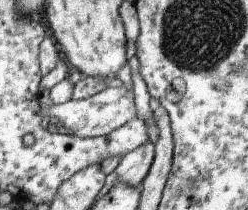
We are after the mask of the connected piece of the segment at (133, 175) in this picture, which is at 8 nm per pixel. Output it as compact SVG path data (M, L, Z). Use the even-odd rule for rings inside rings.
M147 140L137 149L126 153L115 171L119 182L125 182L132 186L141 185L148 174L154 158L154 144Z

